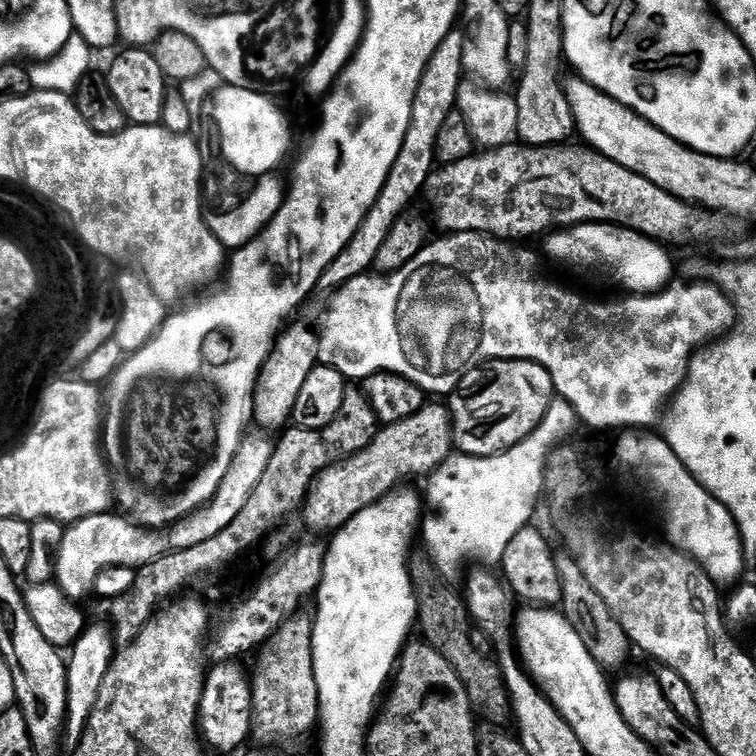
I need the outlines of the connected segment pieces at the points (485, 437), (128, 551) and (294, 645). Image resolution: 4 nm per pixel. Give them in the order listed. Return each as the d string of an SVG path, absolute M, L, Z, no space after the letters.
M497 360L492 381L473 396L451 397L454 440L465 456L496 456L510 450L542 422L554 399L552 376L533 360Z
M114 512L77 520L75 524L65 529L62 549L56 556L55 583L59 585L68 600L80 602L80 599L88 594L90 596L95 591L97 580L107 568L138 570L162 556L164 546L156 536L159 535L141 528L127 517Z
M304 615L292 616L268 639L259 653L261 668L252 684L252 715L254 740L260 744L292 748L319 725L320 699L312 661L314 620L311 615Z

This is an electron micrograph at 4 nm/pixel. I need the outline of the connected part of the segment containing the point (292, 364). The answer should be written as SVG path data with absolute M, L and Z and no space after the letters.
M293 319L287 325L286 331L279 337L261 373L260 383L257 385L254 416L257 421L261 420L268 428L281 427L280 429L283 429L291 421L294 402L298 402L302 385L306 383L308 375L318 367L322 343L321 333L310 321L295 320Z

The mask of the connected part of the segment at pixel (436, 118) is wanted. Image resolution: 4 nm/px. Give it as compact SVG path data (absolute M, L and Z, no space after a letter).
M453 30L442 38L442 46L434 50L426 70L422 74L422 82L418 84L418 94L414 98L414 106L410 114L410 126L406 130L406 138L402 142L402 150L398 150L398 158L394 158L394 166L390 166L390 174L374 202L374 206L366 214L362 226L350 238L350 242L330 262L330 266L322 274L319 291L321 293L339 290L348 284L356 276L363 276L375 265L378 252L382 250L382 244L386 242L386 236L398 222L400 216L409 211L412 199L423 190L429 187L434 176L434 169L437 167L436 143L438 142L438 130L450 118L452 112L457 111L456 99L460 93L460 85L465 79L464 71L464 44L466 36L463 31Z

